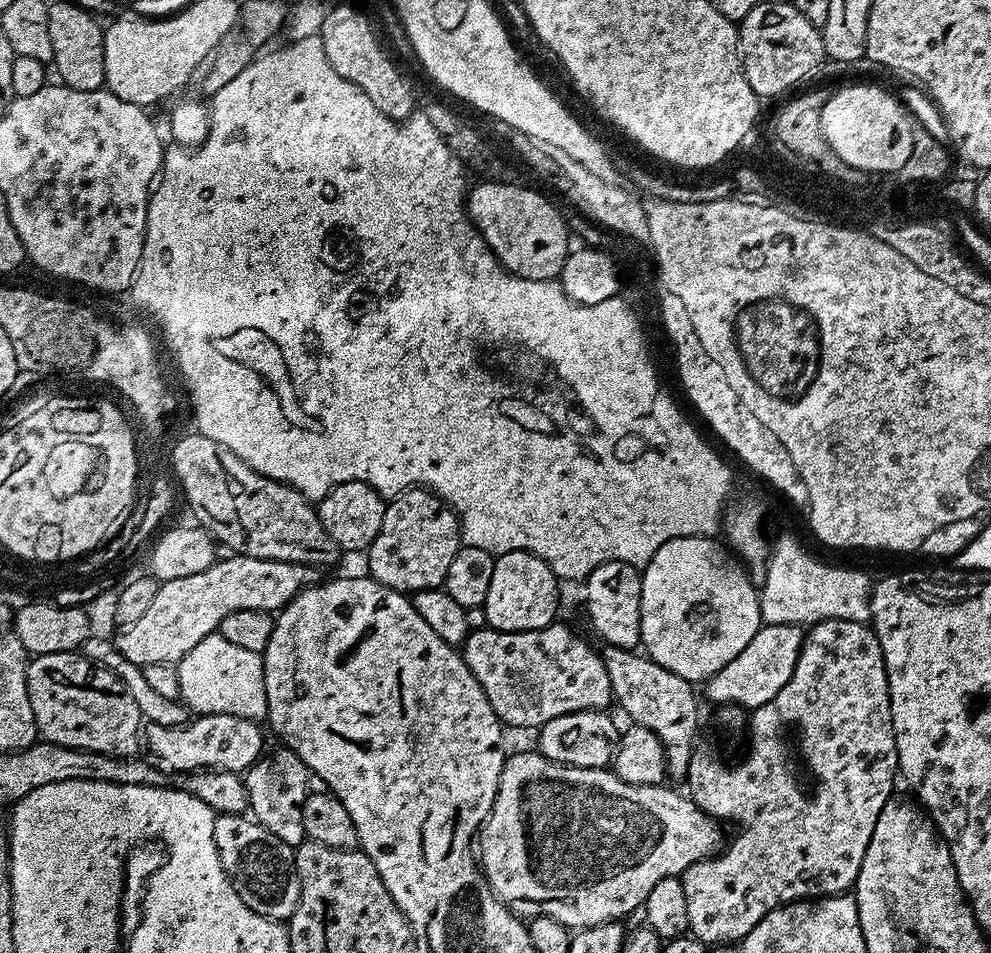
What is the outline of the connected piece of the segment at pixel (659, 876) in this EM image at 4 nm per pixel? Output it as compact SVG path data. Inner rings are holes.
M539 751L516 752L507 757L504 761L504 769L498 782L498 794L494 798L492 808L488 812L488 818L482 825L484 837L480 840L480 854L478 863L488 878L488 884L499 899L505 902L512 900L533 900L536 904L544 904L538 908L539 915L554 918L569 930L581 928L593 928L596 924L610 924L623 921L623 916L628 916L632 911L639 909L644 899L662 882L671 876L679 877L689 868L691 864L697 864L699 860L707 860L717 855L716 843L720 840L720 828L713 817L705 814L696 803L687 795L679 796L676 792L667 792L660 784L627 784L617 778L616 773L603 768L582 768L579 769L580 785L576 793L571 796L564 792L559 796L560 784L556 779L560 776L561 769L552 760L541 756Z

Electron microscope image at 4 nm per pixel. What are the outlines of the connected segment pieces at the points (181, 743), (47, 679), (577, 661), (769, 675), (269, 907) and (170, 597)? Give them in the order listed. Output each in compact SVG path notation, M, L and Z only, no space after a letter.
M210 712L197 715L191 722L177 728L145 723L142 728L142 740L145 745L148 743L149 750L161 760L159 763L165 769L173 768L174 771L180 772L179 774L197 770L243 774L265 751L264 732L260 727L257 721L238 718L234 714Z
M79 651L32 656L28 662L28 697L37 733L47 743L121 758L139 753L142 717L134 698L109 668L93 664Z
M553 622L542 630L499 632L496 628L469 631L462 645L464 664L476 681L484 687L486 698L501 725L512 728L539 728L559 716L571 712L604 710L613 703L612 683L604 665L603 655L595 652L568 624Z
M764 624L754 638L746 642L746 650L742 650L742 654L708 677L703 685L705 694L723 706L736 705L744 710L761 708L774 698L774 694L778 694L778 690L782 690L782 686L786 686L786 682L790 682L805 639L805 629L799 624Z
M220 814L214 822L214 842L218 846L218 858L242 902L254 910L254 914L267 920L287 922L292 919L300 897L300 883L296 877L296 854L293 845L282 842L270 834L261 824L244 814Z
M239 554L217 559L206 570L190 574L186 578L174 578L161 583L154 603L138 622L127 625L120 637L115 637L116 648L130 662L138 665L175 665L202 638L213 635L219 629L226 614L238 610L262 610L279 613L302 589L317 583L317 569L311 564L291 564L277 560L250 558Z

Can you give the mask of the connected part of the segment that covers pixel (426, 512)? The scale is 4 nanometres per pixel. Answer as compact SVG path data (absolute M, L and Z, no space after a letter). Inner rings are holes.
M417 486L387 501L382 530L378 530L378 538L374 538L374 542L366 550L366 572L371 579L394 589L395 592L415 594L427 588L440 588L450 570L450 562L454 562L454 554L458 554L461 546L460 521L456 513L436 493L423 486Z

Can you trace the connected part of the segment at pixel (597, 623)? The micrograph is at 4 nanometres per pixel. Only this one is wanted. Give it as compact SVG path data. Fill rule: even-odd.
M611 560L598 566L586 577L588 584L588 616L592 619L592 628L605 641L605 645L613 648L635 649L641 643L640 615L642 614L642 572L637 565L627 564L621 560Z

